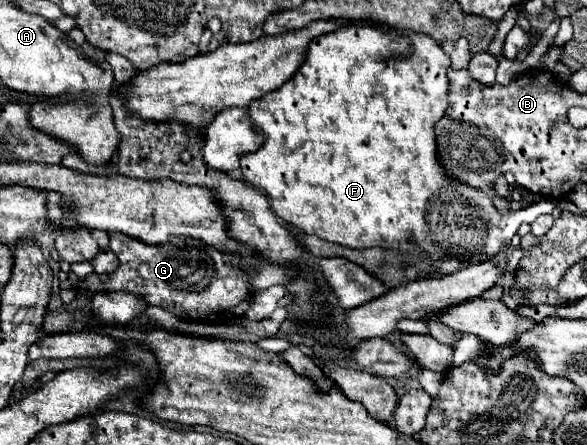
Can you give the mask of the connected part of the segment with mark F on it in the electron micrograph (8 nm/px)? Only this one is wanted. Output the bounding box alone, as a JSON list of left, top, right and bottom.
[241,22,557,264]

